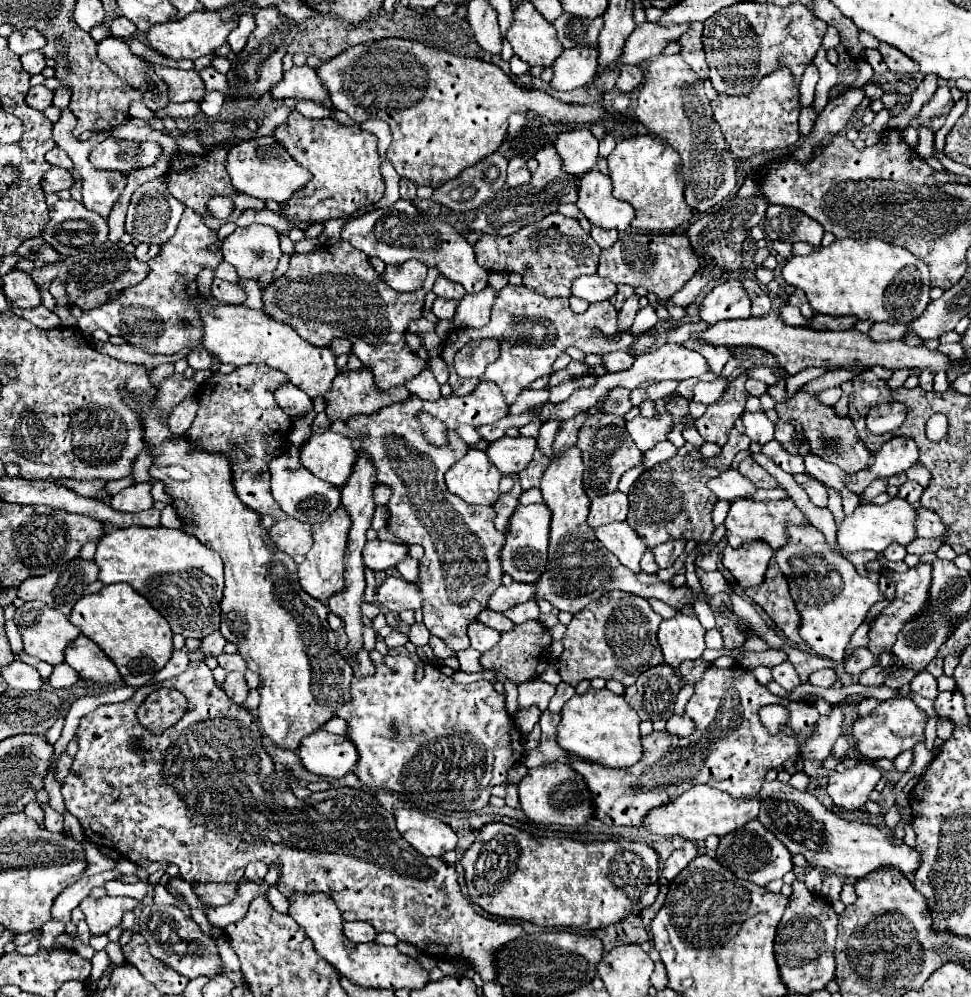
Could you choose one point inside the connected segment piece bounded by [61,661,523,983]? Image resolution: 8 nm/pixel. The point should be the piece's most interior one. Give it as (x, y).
(202, 796)

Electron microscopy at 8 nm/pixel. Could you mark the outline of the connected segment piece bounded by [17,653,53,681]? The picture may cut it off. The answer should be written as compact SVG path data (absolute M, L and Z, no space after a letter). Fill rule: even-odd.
M19 655L17 659L21 659L23 663L27 663L27 665L33 665L37 671L39 671L39 675L41 675L41 679L43 681L47 681L49 679L49 675L51 675L51 671L53 671L53 667L49 665L49 663L45 663L45 661L41 661L41 659L35 659L35 657L29 657L29 655Z

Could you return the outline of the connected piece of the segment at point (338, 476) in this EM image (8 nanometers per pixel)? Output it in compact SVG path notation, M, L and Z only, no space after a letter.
M327 431L321 435L311 435L305 441L299 461L315 477L335 487L343 487L351 475L353 463L357 461L357 451L349 437Z

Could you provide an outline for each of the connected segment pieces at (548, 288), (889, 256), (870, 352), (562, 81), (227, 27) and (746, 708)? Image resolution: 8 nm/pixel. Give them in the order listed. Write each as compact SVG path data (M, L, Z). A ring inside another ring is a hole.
M559 213L547 215L533 225L521 227L509 237L481 235L475 243L475 257L481 267L497 273L519 273L523 285L545 297L571 297L571 283L581 275L595 275L601 249L577 219Z
M837 239L833 245L819 247L811 255L791 257L785 263L781 275L785 283L803 289L805 295L809 297L809 305L813 307L813 311L823 315L835 315L835 317L853 315L857 319L869 319L869 321L911 323L931 303L929 299L931 279L927 265L907 249L889 245L881 239Z
M771 309L765 317L749 317L749 319L735 319L735 321L719 321L705 333L693 335L705 343L713 345L725 345L725 347L763 347L765 351L773 353L777 361L787 369L789 375L795 375L809 367L823 367L823 369L835 369L835 367L885 367L891 371L897 369L929 369L929 371L949 371L955 361L951 361L941 351L931 351L925 345L911 347L903 341L887 341L887 343L875 343L865 333L859 333L855 329L849 331L813 331L805 327L791 327L787 325L779 309Z
M565 49L553 63L551 87L557 91L571 91L589 85L599 67L597 55L595 49Z
M195 11L179 21L167 21L153 25L147 33L149 47L157 53L171 57L171 59L197 59L201 55L213 53L217 47L221 47L227 39L227 35L237 27L237 17L229 23L221 21L219 11Z
M709 665L709 669L703 673L703 677L695 683L693 689L695 689L695 693L693 693L693 697L689 699L689 703L687 703L685 707L685 713L689 715L689 717L695 721L695 725L697 725L695 733L689 735L689 737L673 737L673 735L669 735L667 731L653 731L653 733L645 735L645 737L643 737L643 757L641 757L641 761L637 761L637 765L633 765L633 767L629 767L629 769L605 769L603 765L593 765L591 761L581 761L581 757L569 757L569 753L567 753L569 765L571 765L577 773L581 773L581 777L585 777L585 783L589 785L589 791L593 791L593 811L597 811L597 819L599 819L601 823L605 823L605 825L641 825L641 821L643 821L645 813L649 813L649 809L655 809L657 805L667 805L669 801L675 801L677 795L685 793L685 791L691 789L693 785L709 785L709 787L715 787L715 789L719 789L719 791L729 793L729 795L735 797L735 799L739 799L739 797L753 797L753 795L759 793L761 783L765 781L767 769L779 767L779 765L783 765L783 761L785 761L787 757L797 755L797 741L805 741L805 739L811 735L811 731L815 729L815 723L817 723L817 719L819 719L819 713L817 713L815 707L811 707L811 703L805 703L805 701L789 701L789 699L781 699L781 697L769 693L769 689L763 687L763 685L759 685L759 681L753 677L753 673L749 673L749 669L743 669L743 667L739 667L739 665L727 667L727 669L719 669L719 667L715 667L715 665ZM765 705L783 705L783 707L789 711L787 727L791 727L797 735L795 735L795 737L789 737L789 735L785 735L785 733L769 735L769 731L763 727L763 723L761 723L761 719L759 719L759 709L765 707Z

